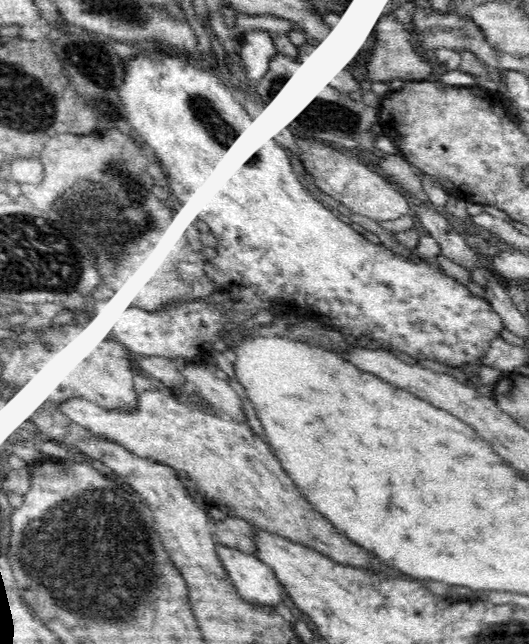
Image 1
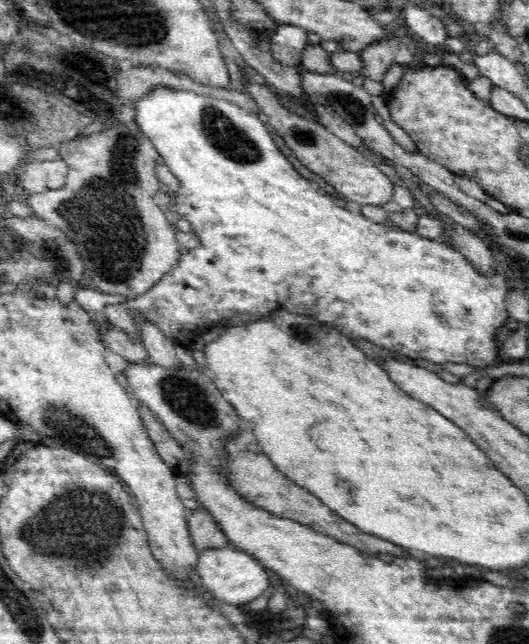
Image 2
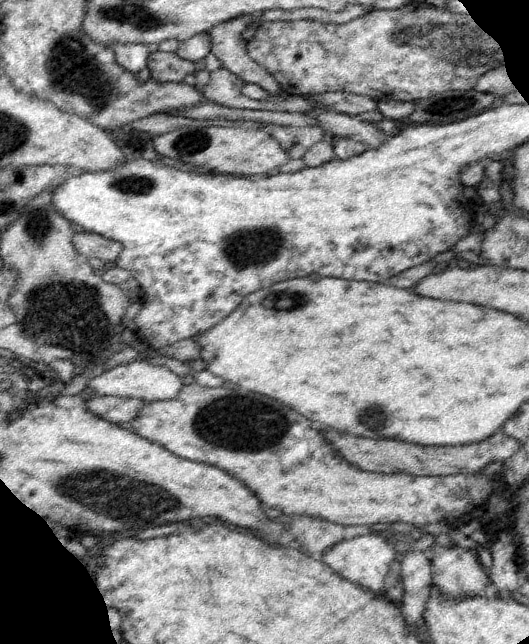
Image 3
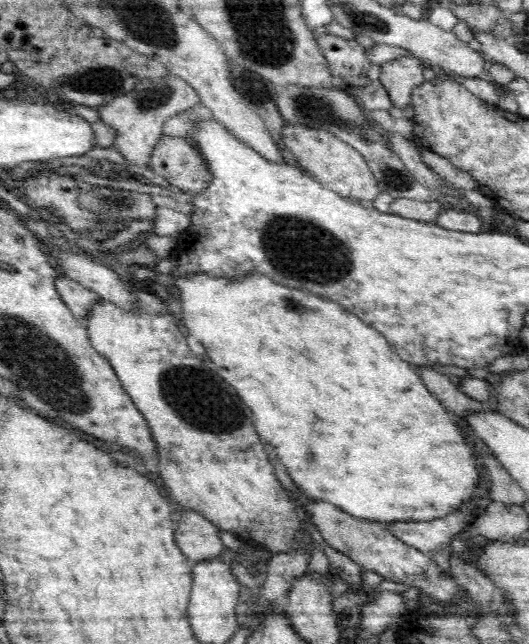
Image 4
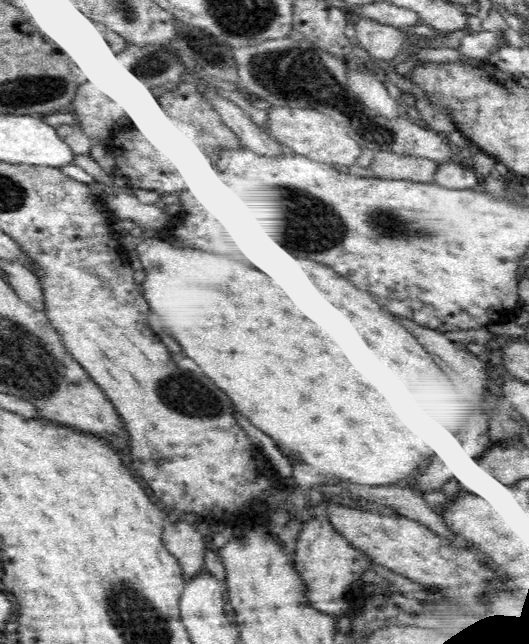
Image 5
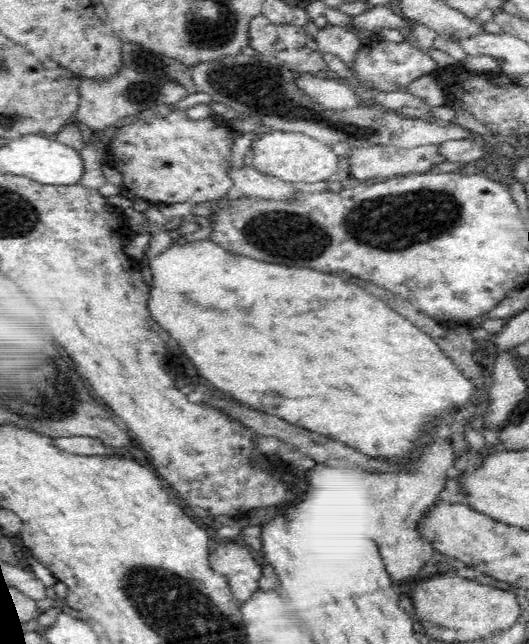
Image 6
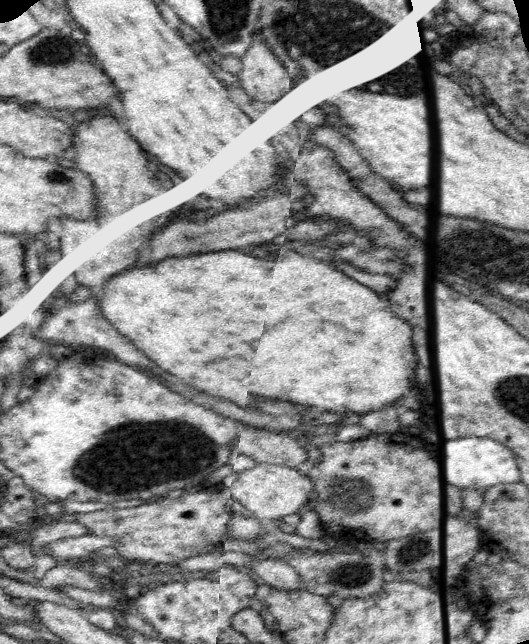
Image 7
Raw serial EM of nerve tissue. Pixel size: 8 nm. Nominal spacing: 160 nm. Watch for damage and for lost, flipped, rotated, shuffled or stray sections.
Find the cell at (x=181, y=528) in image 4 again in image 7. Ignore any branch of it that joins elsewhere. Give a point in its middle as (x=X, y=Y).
(x=264, y=79)

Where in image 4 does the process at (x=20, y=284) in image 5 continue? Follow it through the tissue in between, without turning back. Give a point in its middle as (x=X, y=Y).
(x=80, y=299)

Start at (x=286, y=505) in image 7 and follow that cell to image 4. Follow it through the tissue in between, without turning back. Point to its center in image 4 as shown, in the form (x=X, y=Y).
(x=338, y=167)

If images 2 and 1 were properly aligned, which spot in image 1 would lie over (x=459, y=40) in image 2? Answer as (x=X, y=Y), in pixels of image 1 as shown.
(x=481, y=60)

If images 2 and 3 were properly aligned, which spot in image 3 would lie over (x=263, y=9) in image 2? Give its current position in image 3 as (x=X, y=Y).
(x=88, y=61)

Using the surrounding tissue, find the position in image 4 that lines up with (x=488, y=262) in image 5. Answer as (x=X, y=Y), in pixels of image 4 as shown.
(x=503, y=300)

